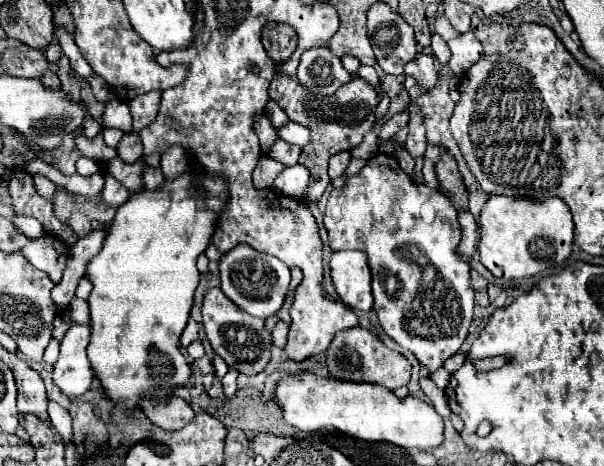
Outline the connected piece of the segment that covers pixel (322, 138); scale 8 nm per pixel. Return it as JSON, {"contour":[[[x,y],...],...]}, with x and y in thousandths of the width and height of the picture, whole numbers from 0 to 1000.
{"contour":[[[457,157],[457,165],[447,178],[447,212],[454,212],[470,234],[480,260],[490,260],[513,277],[513,303],[503,311],[497,345],[493,345],[513,367],[513,393],[503,414],[503,431],[510,431],[507,440],[513,440],[517,431],[526,431],[530,418],[546,397],[546,380],[540,367],[543,341],[563,324],[579,324],[593,315],[599,307],[603,285],[616,273],[619,238],[626,225],[626,200],[616,195],[616,187],[603,178],[603,170],[589,165],[546,208],[513,208],[497,182],[490,161]]]}

